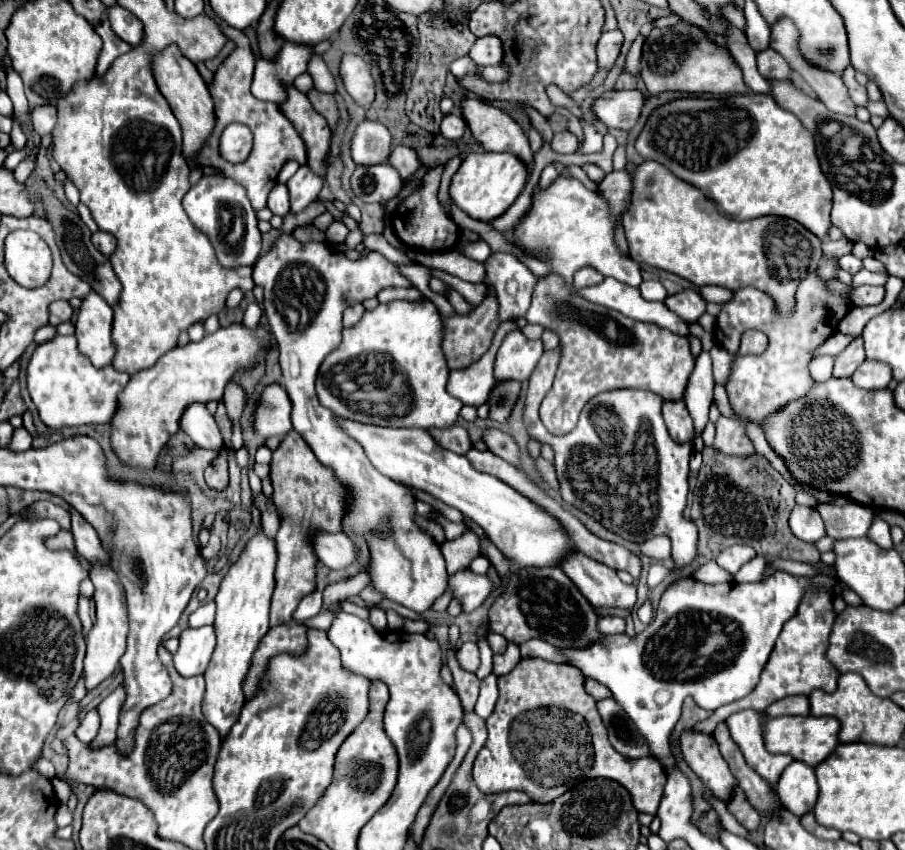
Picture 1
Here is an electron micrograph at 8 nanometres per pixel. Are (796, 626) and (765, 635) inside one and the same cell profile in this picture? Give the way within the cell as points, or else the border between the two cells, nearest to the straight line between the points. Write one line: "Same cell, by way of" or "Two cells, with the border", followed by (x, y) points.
Two cells, with the border (726, 705), (746, 697), (759, 684), (761, 673), (773, 652), (783, 625), (796, 615), (804, 596), (813, 590), (824, 590), (824, 592), (834, 595)

